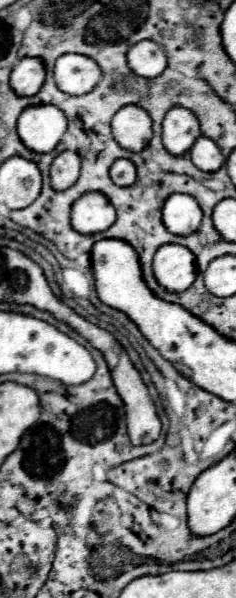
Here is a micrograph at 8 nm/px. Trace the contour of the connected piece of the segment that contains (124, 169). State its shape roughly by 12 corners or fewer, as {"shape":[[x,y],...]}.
{"shape":[[116,159],[110,177],[128,187],[136,181],[136,167],[130,159]]}

